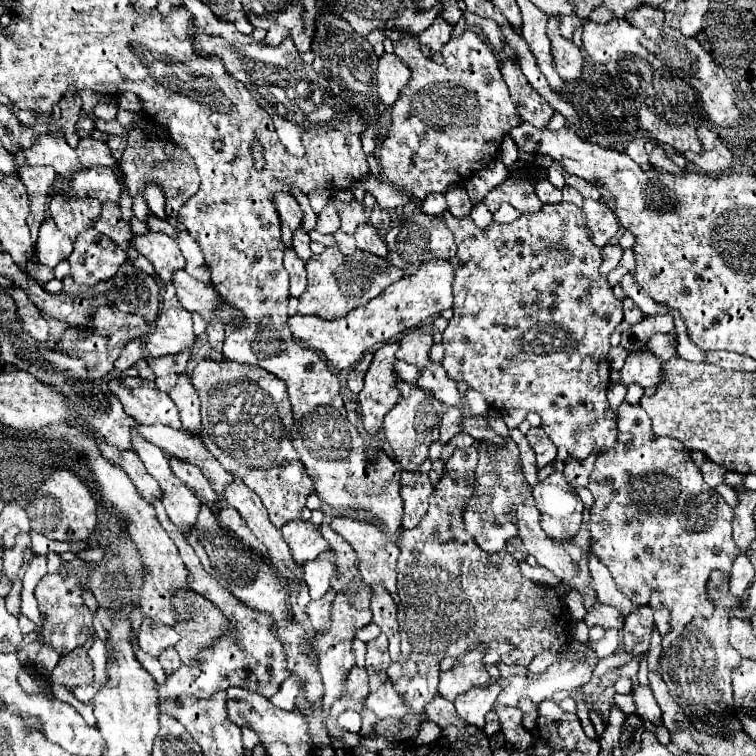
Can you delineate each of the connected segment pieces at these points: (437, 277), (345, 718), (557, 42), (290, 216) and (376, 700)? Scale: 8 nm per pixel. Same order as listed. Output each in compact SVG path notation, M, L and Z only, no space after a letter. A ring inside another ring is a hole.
M431 260L419 266L419 270L411 276L403 276L399 282L391 284L383 294L373 298L365 308L357 308L349 312L345 318L339 320L323 320L317 316L301 316L295 314L289 318L289 328L293 338L299 340L299 344L307 350L321 356L327 364L327 368L337 376L341 386L341 396L345 409L348 411L347 419L361 420L359 408L350 411L346 404L350 401L358 403L358 395L363 388L363 378L373 360L371 352L375 345L383 344L391 338L401 336L401 332L421 326L423 320L449 310L453 306L453 268L447 260ZM365 366L365 370L361 370Z
M355 710L343 712L343 714L337 718L337 722L339 722L341 728L345 728L345 730L349 730L349 732L353 732L353 734L359 734L359 730L361 730L361 716L359 716L359 712L355 712Z
M551 18L547 22L547 36L551 40L551 56L553 56L557 74L563 80L573 82L575 78L579 78L581 68L583 68L583 54L581 54L581 50L571 40L565 40L565 38L559 36L555 18Z
M289 192L273 194L273 204L275 204L275 210L277 210L279 218L281 218L283 242L285 242L285 246L291 246L291 236L293 236L293 232L297 230L297 226L303 220L303 212L301 212L297 200Z
M387 678L385 684L379 690L375 690L367 696L365 706L374 714L377 714L377 718L387 718L387 716L403 718L413 714L413 710L403 704L403 696L395 690L391 678Z

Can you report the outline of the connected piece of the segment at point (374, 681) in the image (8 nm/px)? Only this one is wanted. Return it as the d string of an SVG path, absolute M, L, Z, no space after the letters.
M381 634L379 638L367 642L367 672L369 672L369 682L373 688L381 686L383 680L387 678L387 666L391 664L389 652L387 652L387 636Z

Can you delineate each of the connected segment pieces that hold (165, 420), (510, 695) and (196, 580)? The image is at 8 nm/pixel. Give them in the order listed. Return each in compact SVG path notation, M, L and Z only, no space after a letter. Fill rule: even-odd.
M137 378L135 382L111 380L109 382L115 396L121 400L125 412L135 418L139 424L167 424L171 428L183 428L179 420L179 410L173 400L153 388L151 380Z
M575 642L575 644L569 644L567 646L569 652L577 652L577 654L583 654L585 658L569 658L569 656L563 656L561 660L553 662L545 672L541 674L533 674L533 676L509 676L509 678L497 678L495 682L501 686L501 694L497 698L497 704L501 706L517 706L521 698L529 698L533 700L535 704L547 700L553 696L553 692L559 692L559 690L573 690L573 688L581 688L585 686L591 678L593 678L593 670L599 662L595 650L591 648L589 642Z
M157 500L153 506L157 510L157 518L159 518L161 526L175 540L175 544L177 544L177 548L181 552L181 558L183 558L183 562L185 562L185 566L189 570L189 584L191 584L191 588L199 596L211 600L225 614L225 618L231 620L229 622L229 632L225 636L221 636L217 642L204 648L195 657L191 665L183 665L177 672L173 672L171 676L167 676L165 684L157 684L159 698L161 700L163 698L177 698L179 690L181 690L181 694L191 694L195 698L207 698L209 694L219 692L219 690L227 690L229 686L241 686L241 688L247 688L249 692L257 692L257 694L261 694L265 698L273 698L279 692L281 682L285 682L289 678L289 670L285 666L283 646L281 646L281 642L271 632L271 626L275 622L267 614L257 612L253 608L247 608L227 588L223 588L215 578L211 578L203 570L203 566L201 566L195 550L187 544L185 536L169 520L163 504Z

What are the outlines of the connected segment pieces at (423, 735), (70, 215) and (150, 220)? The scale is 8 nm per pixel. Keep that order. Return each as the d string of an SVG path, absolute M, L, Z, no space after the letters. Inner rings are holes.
M423 720L423 722L419 724L419 734L417 734L415 738L411 738L411 744L413 744L413 746L431 744L431 742L435 742L435 740L439 738L439 734L441 734L441 728L439 728L435 722Z
M61 182L59 186L61 186L61 190L55 198L51 198L49 210L51 210L51 216L53 216L55 224L59 226L59 230L63 230L75 242L77 234L93 228L93 224L99 220L101 202L97 198L73 198L73 200L65 202L63 194L65 194L69 182Z
M149 212L147 214L147 228L149 228L152 232L162 232L167 234L167 236L171 236L171 238L175 238L177 236L177 230L175 230L175 226L173 224L169 224L167 220L163 220L163 218L157 218L153 212Z

